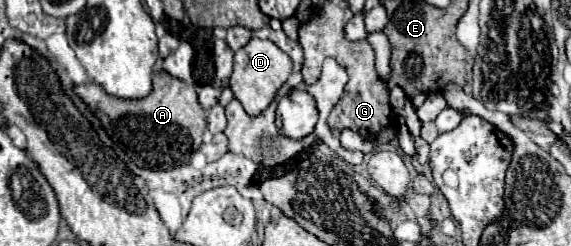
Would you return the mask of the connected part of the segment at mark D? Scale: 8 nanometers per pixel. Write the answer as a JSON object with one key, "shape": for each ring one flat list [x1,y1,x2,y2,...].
{"shape":[[251,38,249,44,245,44,241,50,235,52,233,74,229,78,229,86,235,98,243,104,245,112,249,116,257,116,273,102,277,90,285,84,291,70,293,70,293,62,279,46,275,46,271,40]]}

